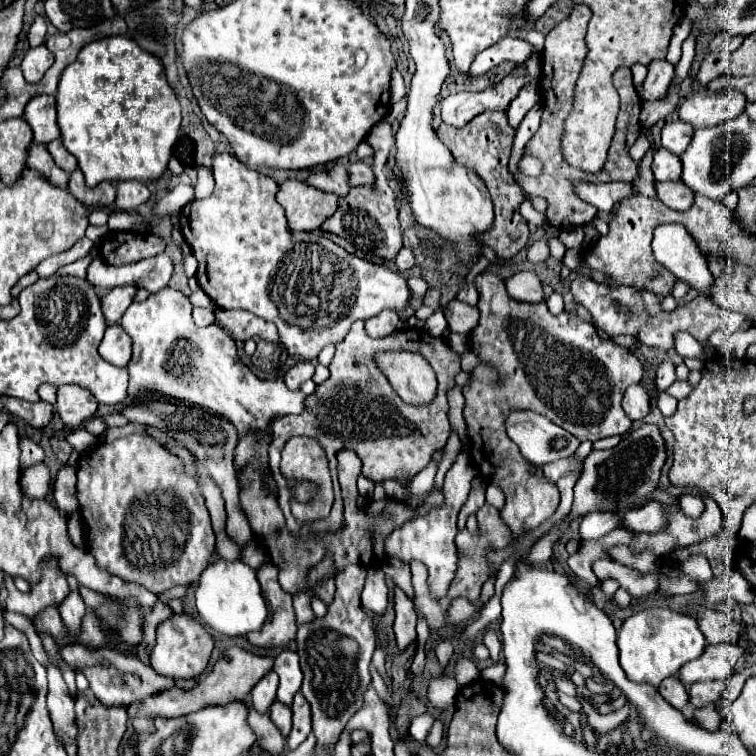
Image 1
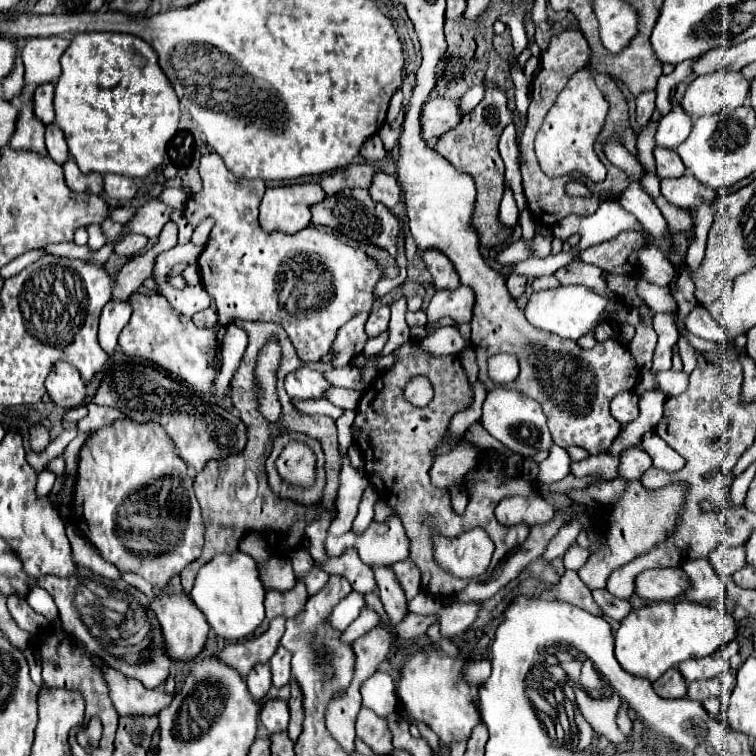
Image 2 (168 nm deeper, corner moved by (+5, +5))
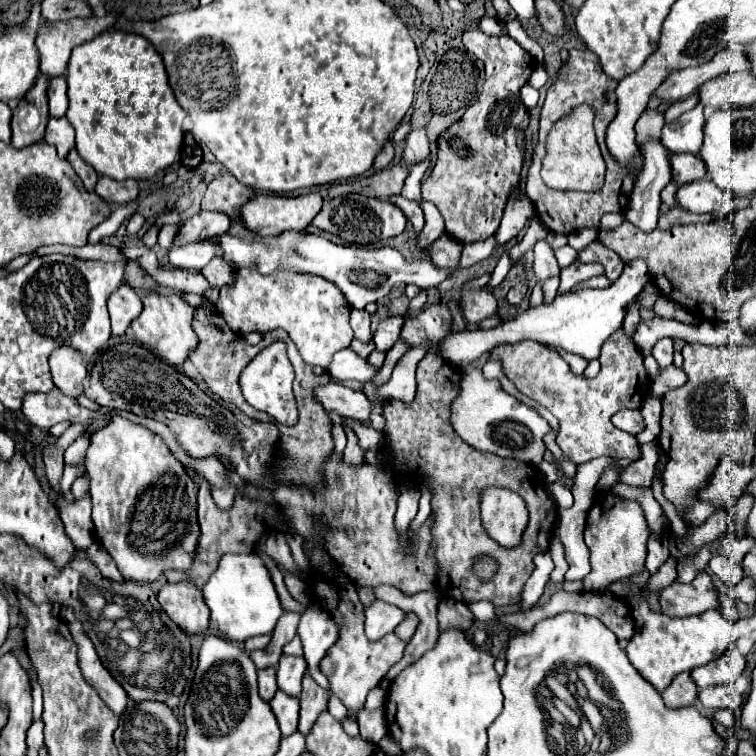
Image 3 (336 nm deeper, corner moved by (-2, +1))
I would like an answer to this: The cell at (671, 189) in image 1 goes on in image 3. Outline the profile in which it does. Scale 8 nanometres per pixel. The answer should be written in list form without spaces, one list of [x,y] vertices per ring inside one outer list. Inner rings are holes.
[[[702,178],[692,184],[680,186],[676,200],[682,208],[686,208],[690,212],[706,214],[706,212],[714,212],[720,206],[722,196],[724,196],[724,192],[714,182],[708,182]]]

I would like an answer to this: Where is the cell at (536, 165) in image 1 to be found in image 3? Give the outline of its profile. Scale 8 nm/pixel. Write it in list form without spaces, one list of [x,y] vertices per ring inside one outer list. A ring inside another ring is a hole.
[[[526,84],[524,90],[520,90],[520,96],[522,96],[522,104],[526,108],[534,108],[538,104],[538,90],[534,90],[530,84]]]

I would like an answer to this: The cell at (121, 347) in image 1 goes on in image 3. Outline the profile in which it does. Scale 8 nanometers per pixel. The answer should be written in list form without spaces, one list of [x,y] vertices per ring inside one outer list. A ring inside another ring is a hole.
[[[120,284],[108,298],[108,312],[112,318],[112,336],[124,336],[130,322],[142,312],[142,300],[130,286]]]

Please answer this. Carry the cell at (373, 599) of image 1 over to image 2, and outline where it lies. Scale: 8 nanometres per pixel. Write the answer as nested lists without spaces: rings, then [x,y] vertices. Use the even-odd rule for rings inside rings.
[[[351,592],[349,596],[345,596],[335,608],[333,614],[329,616],[329,622],[333,628],[337,630],[345,630],[357,616],[359,612],[365,608],[365,596],[361,592]]]

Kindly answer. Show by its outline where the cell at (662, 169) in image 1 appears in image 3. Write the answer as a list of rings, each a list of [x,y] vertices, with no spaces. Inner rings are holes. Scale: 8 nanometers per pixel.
[[[674,154],[672,156],[672,174],[678,186],[704,178],[704,162],[694,154]]]

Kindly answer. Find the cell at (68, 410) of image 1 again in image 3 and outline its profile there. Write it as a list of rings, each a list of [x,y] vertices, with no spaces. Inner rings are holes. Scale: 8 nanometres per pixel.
[[[60,346],[50,354],[50,372],[54,384],[72,398],[78,398],[84,390],[84,380],[88,376],[86,362],[78,350],[72,346]]]

